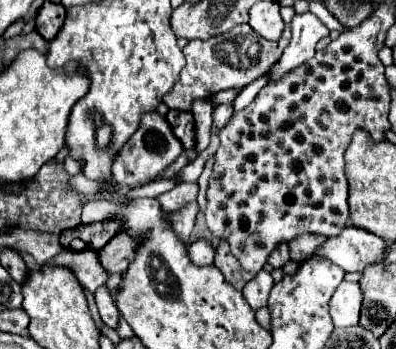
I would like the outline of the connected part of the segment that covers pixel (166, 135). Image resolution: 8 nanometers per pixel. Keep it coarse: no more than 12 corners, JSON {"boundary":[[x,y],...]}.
{"boundary":[[143,115],[113,163],[119,185],[153,183],[185,149],[167,119]]}

